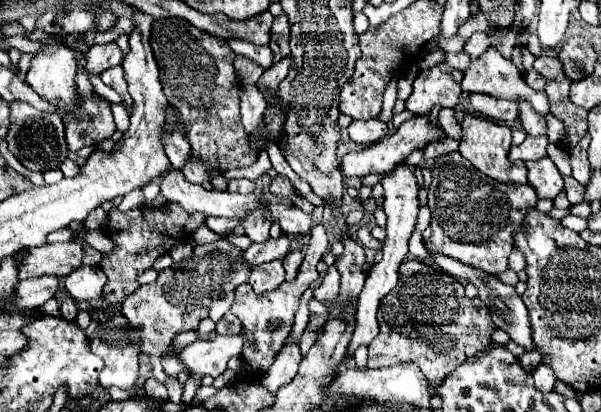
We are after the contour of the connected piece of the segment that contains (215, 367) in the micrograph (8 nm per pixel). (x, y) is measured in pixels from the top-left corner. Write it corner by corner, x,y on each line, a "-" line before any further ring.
241,334
217,336
213,342
193,342
183,348
177,358
191,374
209,374
217,378
225,372
231,356
241,356
243,346
247,346
247,338

